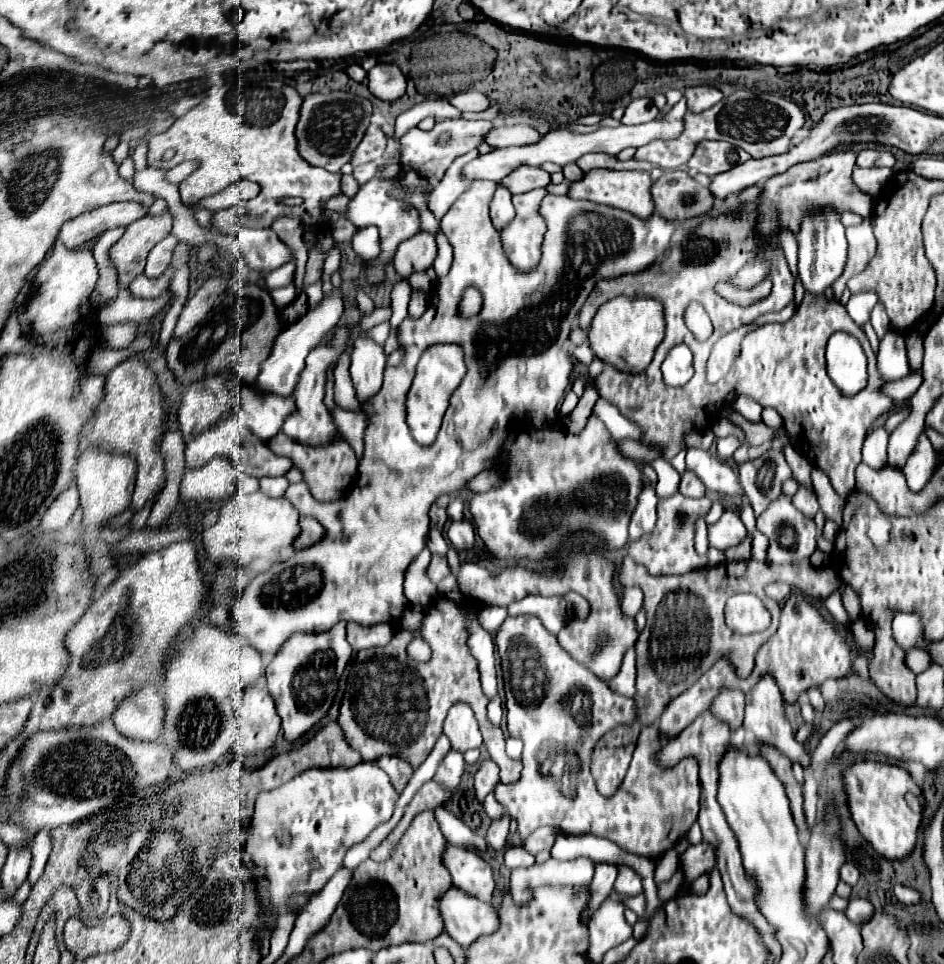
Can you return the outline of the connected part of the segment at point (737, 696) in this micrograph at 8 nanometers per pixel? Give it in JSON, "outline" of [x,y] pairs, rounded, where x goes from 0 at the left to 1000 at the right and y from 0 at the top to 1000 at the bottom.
{"outline":[[[768,714],[768,718],[762,718],[753,737],[760,745],[772,749],[774,755],[781,755],[787,749],[787,734],[789,734],[789,720],[785,716]]]}

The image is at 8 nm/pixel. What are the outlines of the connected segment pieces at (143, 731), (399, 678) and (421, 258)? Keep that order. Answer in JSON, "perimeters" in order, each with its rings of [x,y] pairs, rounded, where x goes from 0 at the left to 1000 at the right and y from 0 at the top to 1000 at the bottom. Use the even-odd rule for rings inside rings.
{"perimeters":[[[[162,710],[132,722],[120,741],[122,755],[141,768],[166,768],[173,757],[173,726]]],[[[465,618],[452,631],[444,649],[446,662],[454,666],[459,674],[452,687],[438,685],[431,678],[431,670],[440,662],[438,654],[423,654],[410,670],[378,676],[378,683],[374,683],[372,689],[376,695],[370,701],[372,710],[363,722],[357,751],[363,755],[370,774],[378,778],[385,788],[395,788],[404,782],[423,782],[440,797],[446,795],[469,757],[474,737],[488,726],[501,734],[512,759],[512,770],[516,772],[522,790],[531,797],[531,809],[546,811],[550,807],[552,790],[541,788],[535,782],[533,759],[516,745],[518,726],[510,716],[505,685],[495,670],[495,637],[507,631],[510,627],[490,627],[474,618]]],[[[442,241],[440,245],[431,247],[421,255],[416,266],[418,280],[425,288],[433,288],[438,282],[446,282],[457,278],[463,263],[461,245],[452,241]]]]}

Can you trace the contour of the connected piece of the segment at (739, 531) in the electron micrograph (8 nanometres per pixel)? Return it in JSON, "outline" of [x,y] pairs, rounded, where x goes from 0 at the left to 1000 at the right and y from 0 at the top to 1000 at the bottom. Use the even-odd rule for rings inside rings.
{"outline":[[[768,529],[757,544],[749,546],[749,552],[751,552],[751,566],[766,573],[783,564],[783,560],[788,560],[793,554],[779,529]]]}

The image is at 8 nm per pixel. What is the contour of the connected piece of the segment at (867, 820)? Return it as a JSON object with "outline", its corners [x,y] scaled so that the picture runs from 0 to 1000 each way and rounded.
{"outline":[[[910,788],[891,803],[897,824],[897,836],[908,861],[925,880],[942,890],[954,892],[969,878],[969,865],[976,855],[978,826],[974,815],[965,809],[963,801],[954,795],[925,788]]]}

